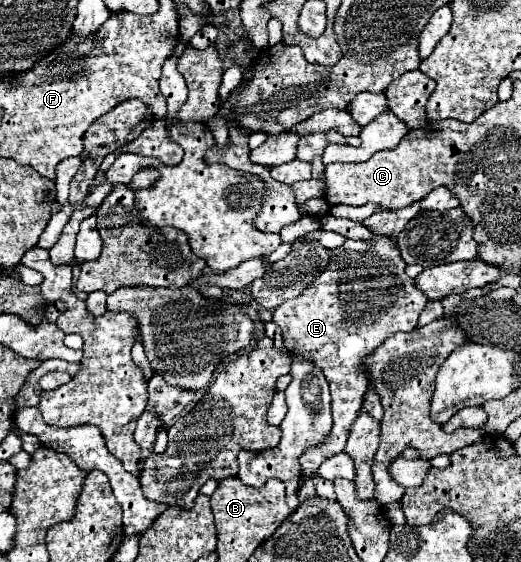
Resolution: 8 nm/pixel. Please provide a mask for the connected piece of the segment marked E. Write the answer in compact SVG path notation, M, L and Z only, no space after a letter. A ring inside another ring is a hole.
M374 235L368 241L346 239L342 247L330 249L330 263L314 277L310 287L296 299L288 299L272 311L272 321L282 327L284 347L288 353L302 353L312 359L324 373L332 393L332 431L326 443L318 443L304 451L300 465L310 477L320 463L346 445L348 431L356 419L364 393L370 387L362 363L370 351L398 331L412 331L428 299L414 287L414 279L406 275L406 263L400 257L396 239L390 235Z

